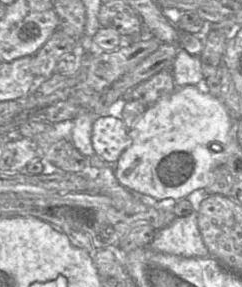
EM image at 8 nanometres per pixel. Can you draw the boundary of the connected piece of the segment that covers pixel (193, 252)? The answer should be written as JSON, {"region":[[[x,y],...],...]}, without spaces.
{"region":[[[194,210],[188,216],[175,217],[171,224],[156,230],[154,239],[147,247],[184,257],[210,256],[198,228],[198,211]]]}

